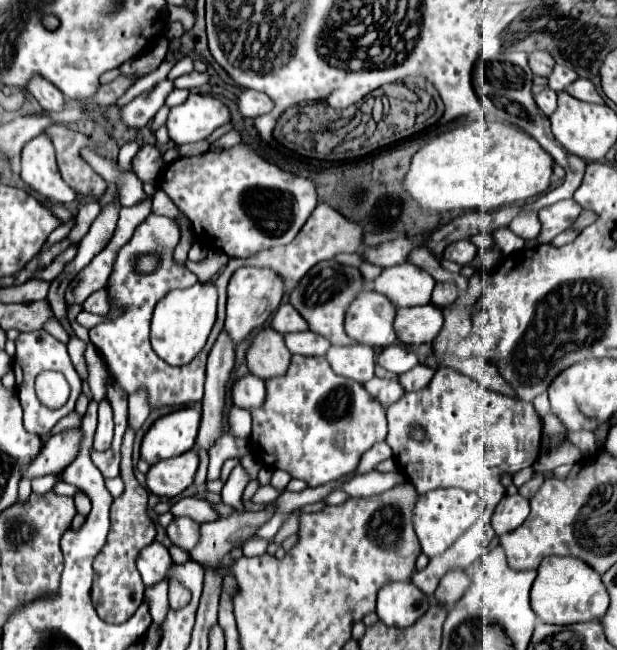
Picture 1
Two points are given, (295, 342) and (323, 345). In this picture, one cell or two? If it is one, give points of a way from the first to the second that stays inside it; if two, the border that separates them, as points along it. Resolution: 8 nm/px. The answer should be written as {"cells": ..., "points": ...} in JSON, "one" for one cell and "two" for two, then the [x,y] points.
{"cells":"one","points":[[309,345]]}

